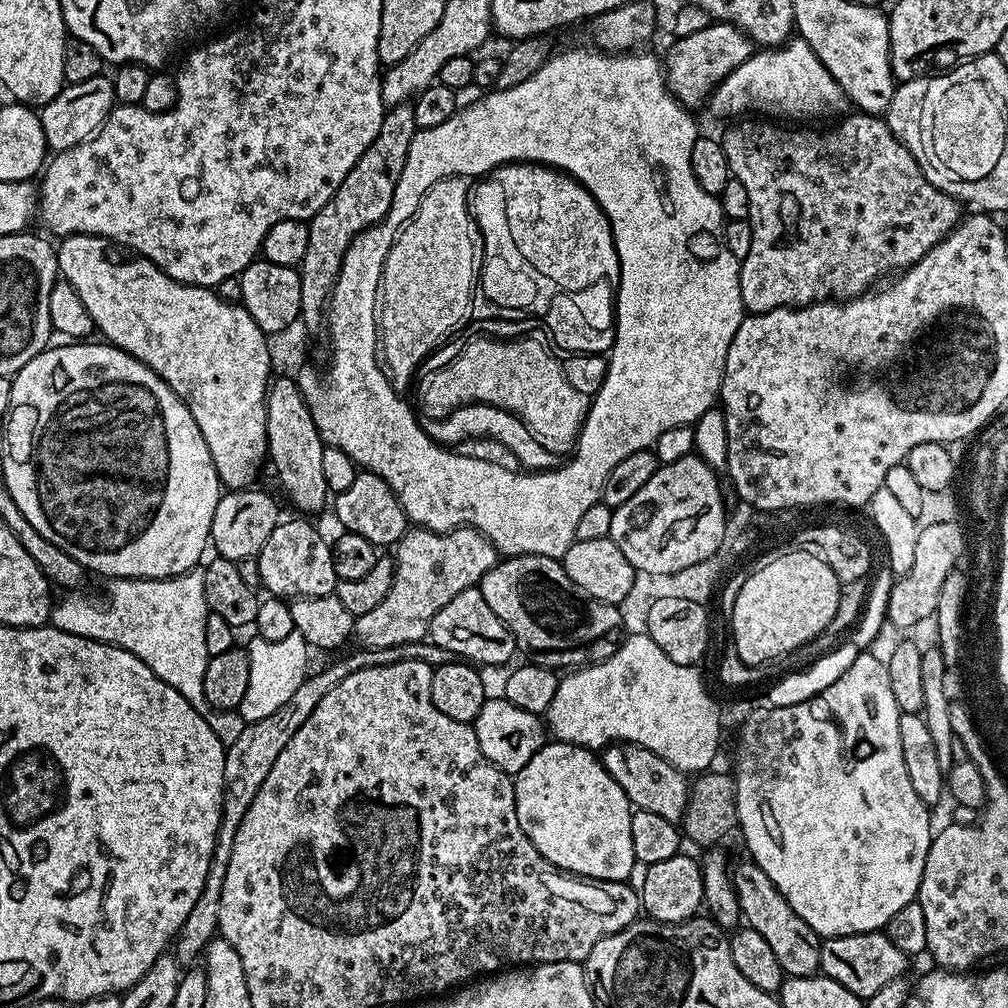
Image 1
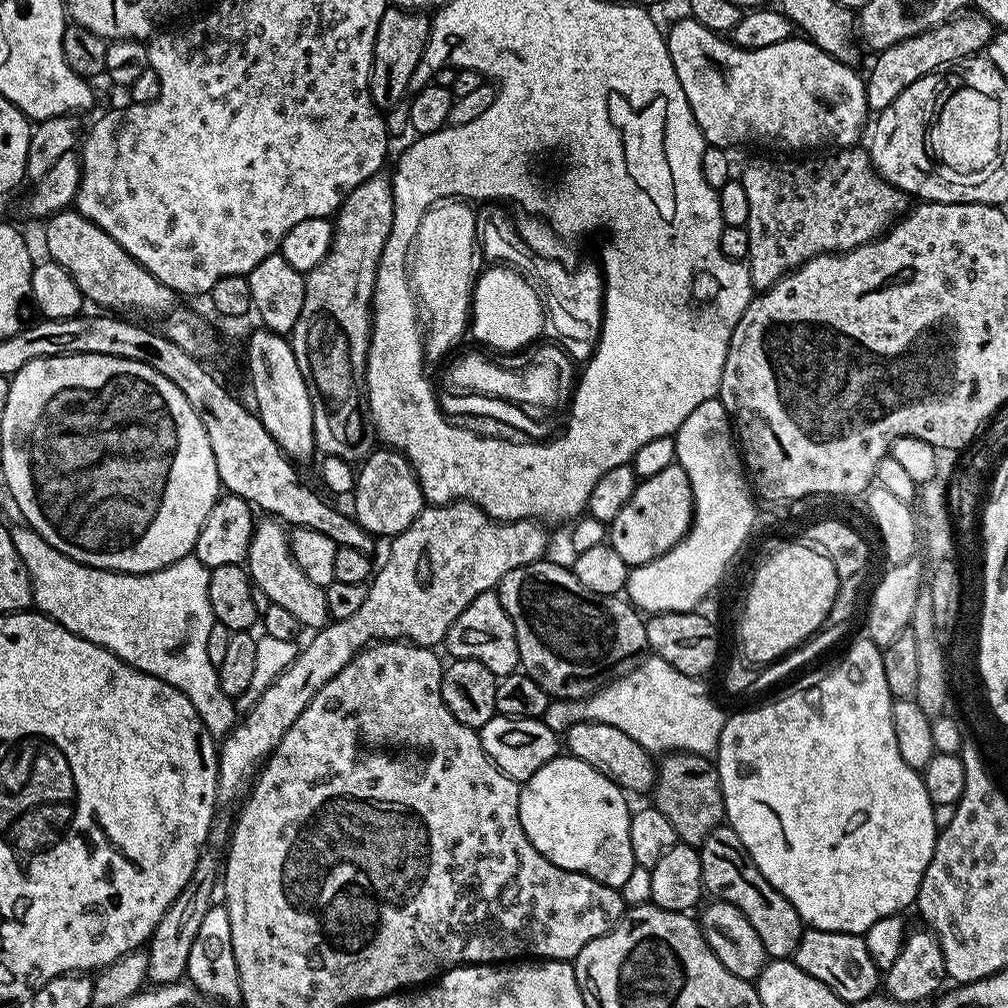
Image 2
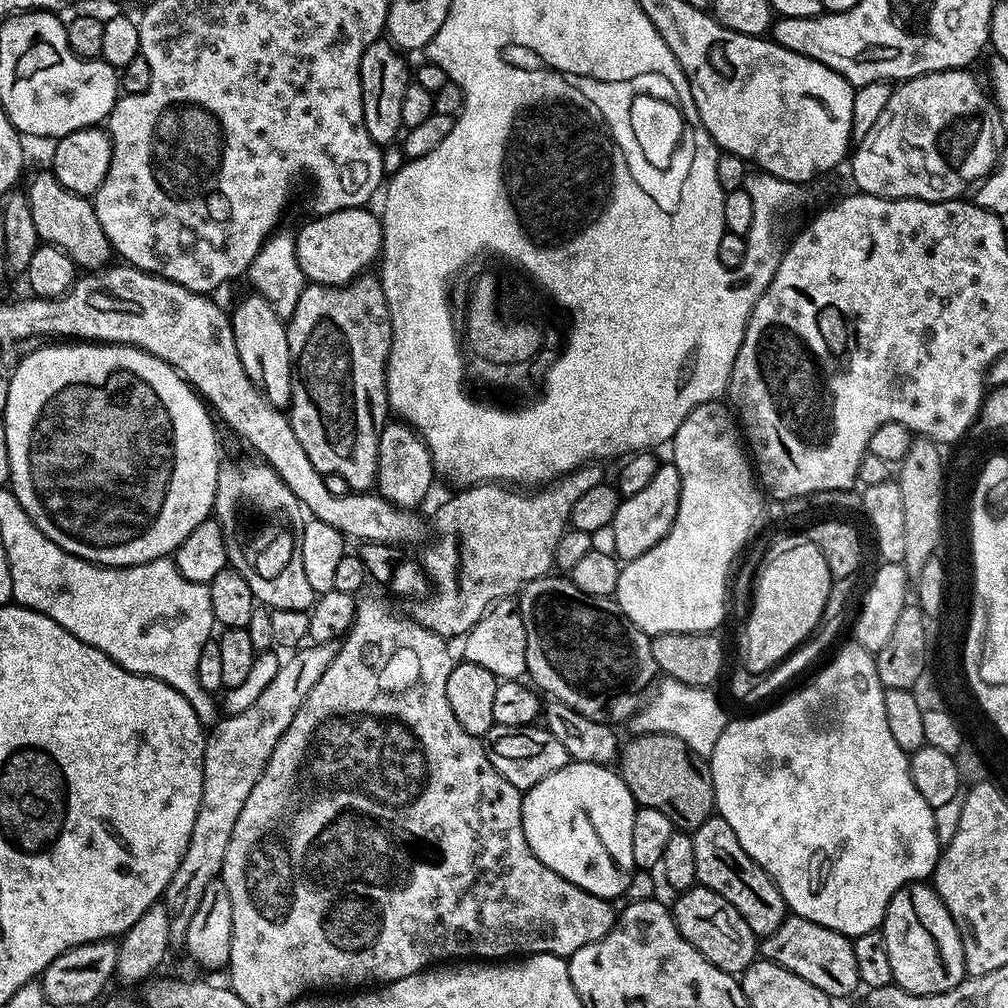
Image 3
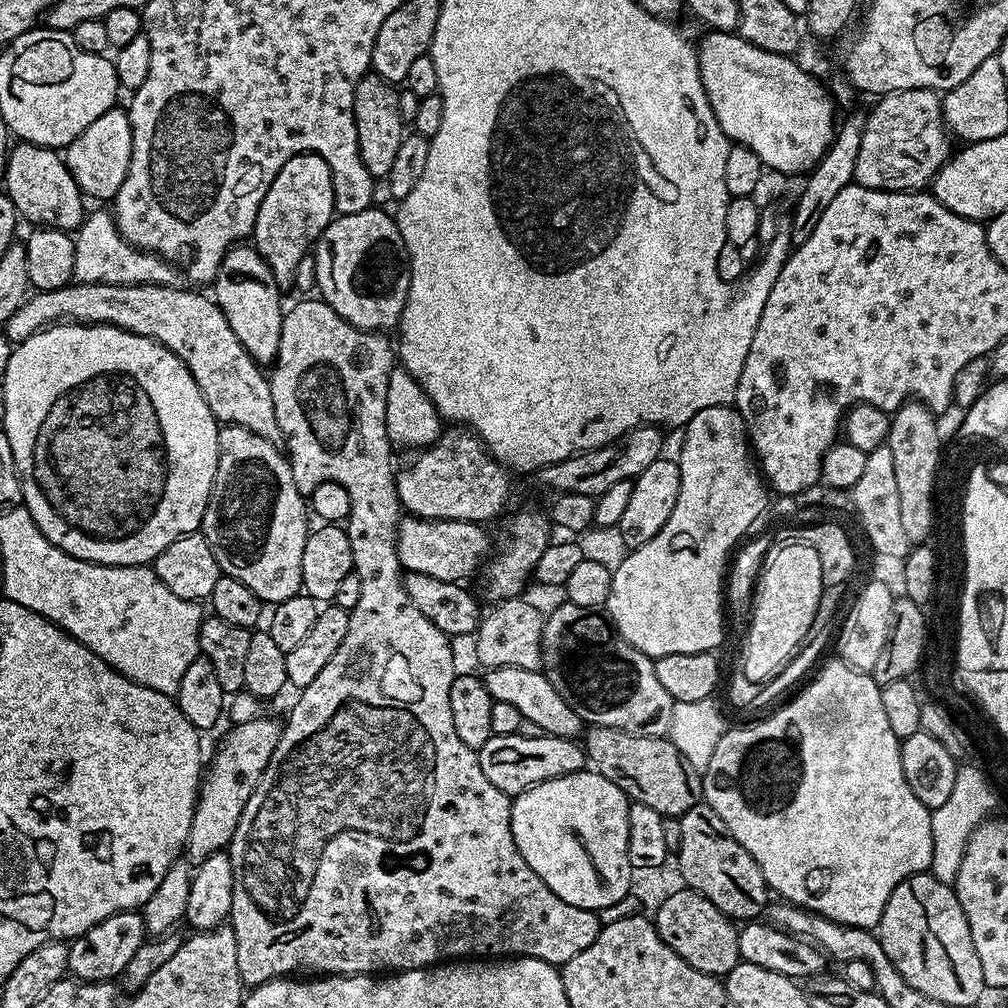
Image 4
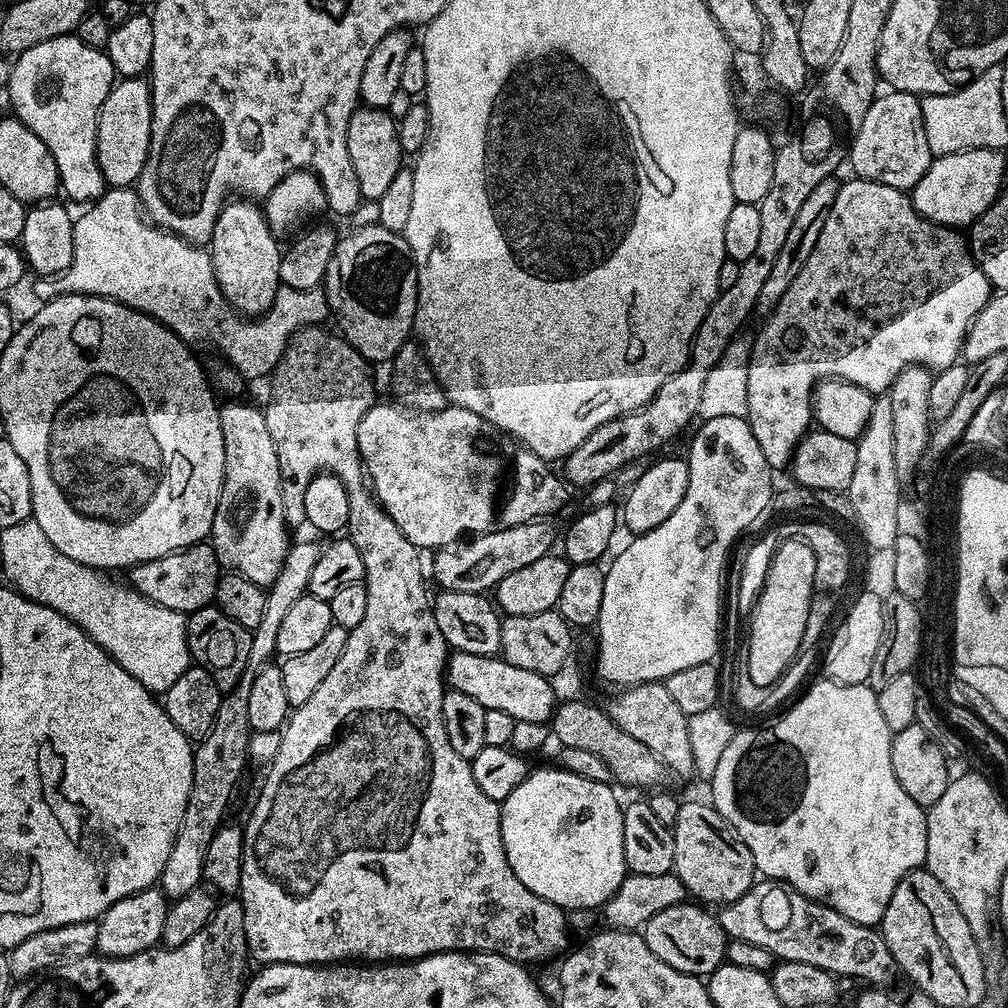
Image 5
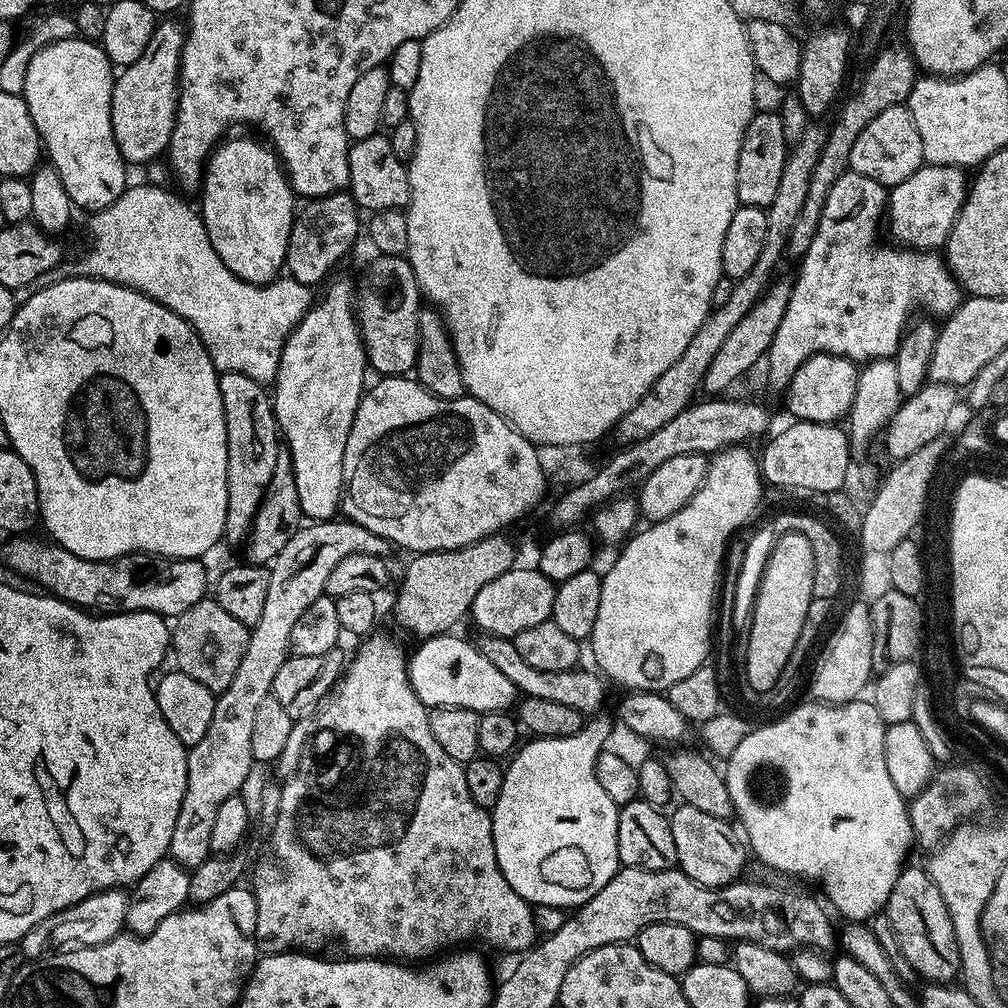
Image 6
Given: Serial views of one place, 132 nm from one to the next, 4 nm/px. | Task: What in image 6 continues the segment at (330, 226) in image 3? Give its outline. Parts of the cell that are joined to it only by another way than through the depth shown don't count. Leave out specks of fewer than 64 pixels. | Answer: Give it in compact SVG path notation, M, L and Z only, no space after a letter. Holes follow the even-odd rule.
M404 256L375 257L376 261L369 266L354 292L354 311L360 325L360 337L364 340L364 352L373 373L385 376L402 376L411 373L416 367L420 335L418 334L418 314L422 307L422 293L416 285L416 275L410 262Z

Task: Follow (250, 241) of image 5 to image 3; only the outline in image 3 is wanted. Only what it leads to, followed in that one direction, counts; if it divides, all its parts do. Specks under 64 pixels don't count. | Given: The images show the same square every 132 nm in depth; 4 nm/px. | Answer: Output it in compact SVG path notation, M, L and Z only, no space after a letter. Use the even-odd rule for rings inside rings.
M248 294L245 300L240 300L236 304L236 309L231 309L230 319L232 329L234 330L234 346L238 346L238 358L242 358L242 367L246 369L246 374L250 374L250 382L254 382L254 386L269 400L273 406L281 410L287 409L292 402L292 359L290 358L290 342L288 341L288 330L285 321L278 318L278 314L274 314L274 310L270 307L270 302L266 302L266 298L255 294Z

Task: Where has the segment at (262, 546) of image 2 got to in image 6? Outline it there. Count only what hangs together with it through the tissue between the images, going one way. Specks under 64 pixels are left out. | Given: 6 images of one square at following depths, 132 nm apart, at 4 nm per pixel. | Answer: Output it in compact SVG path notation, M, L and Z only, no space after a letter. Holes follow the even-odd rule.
M222 372L220 377L220 393L222 394L222 410L226 418L226 446L228 447L228 482L233 489L244 487L248 492L259 493L262 486L267 485L268 479L274 474L274 462L282 450L276 445L278 429L276 414L272 410L272 402L265 385L259 384L253 378L242 373Z

